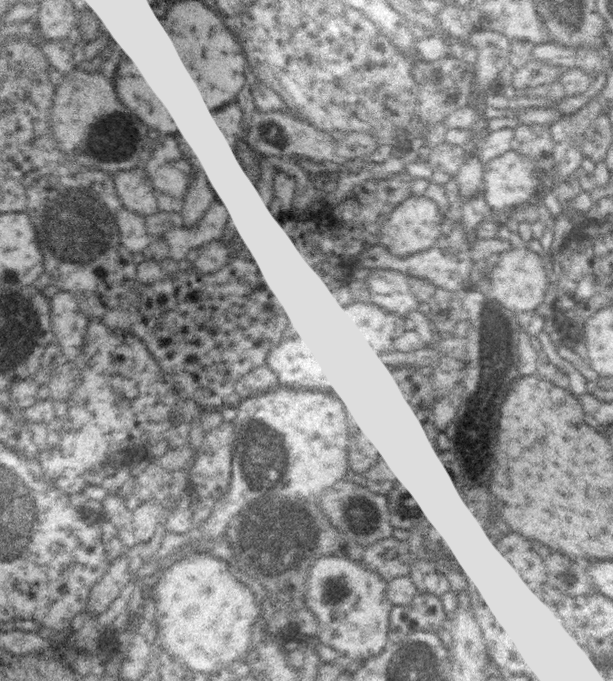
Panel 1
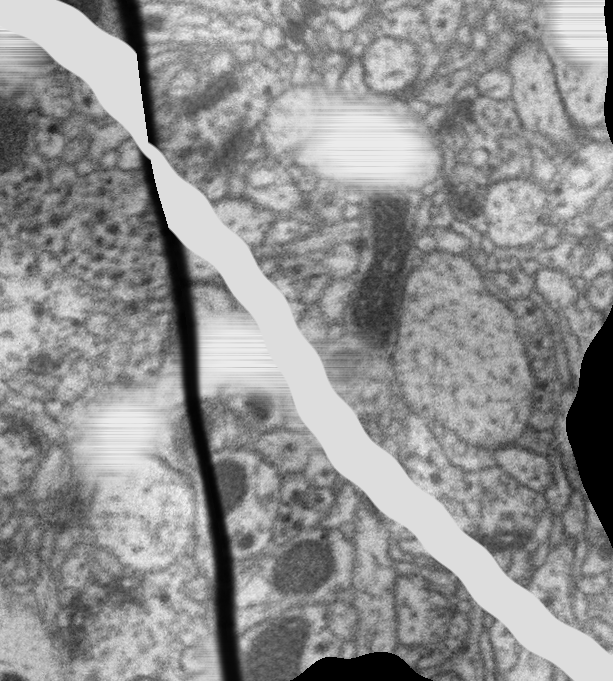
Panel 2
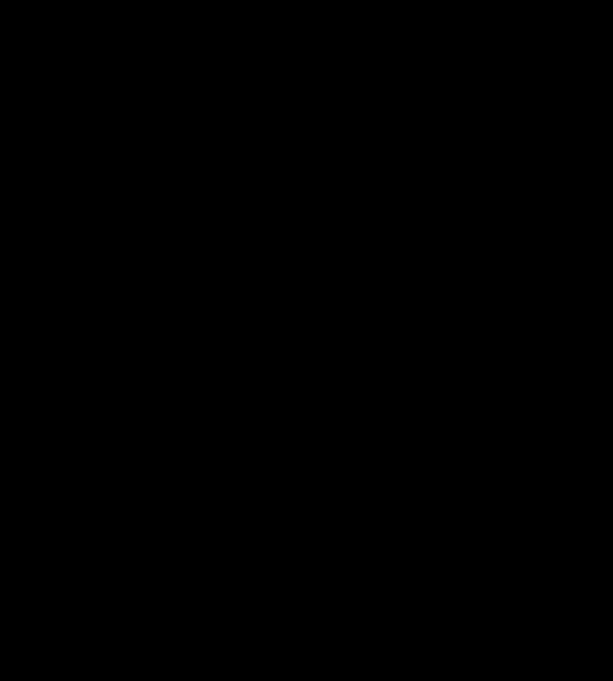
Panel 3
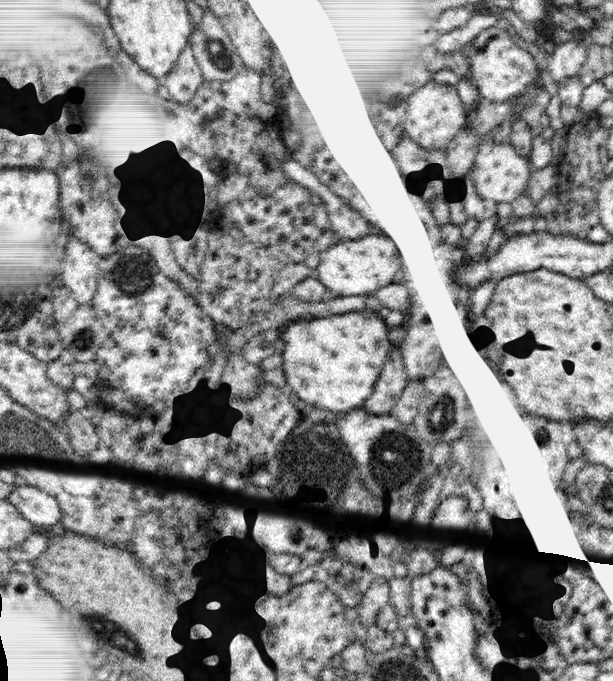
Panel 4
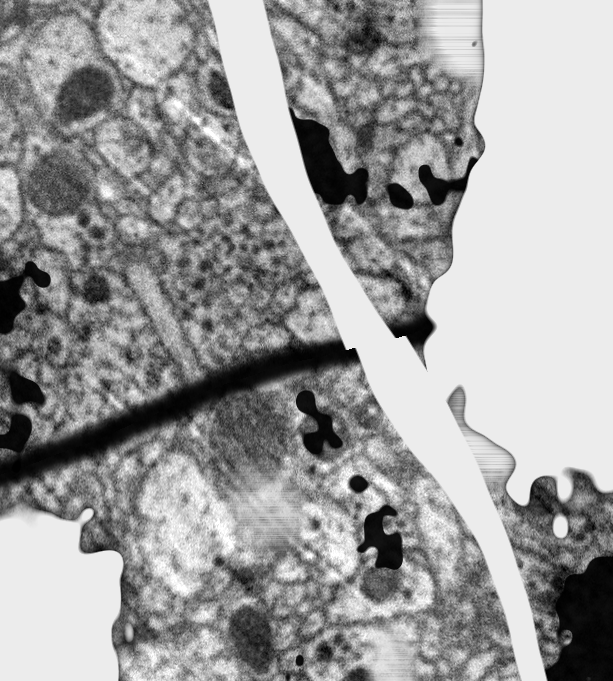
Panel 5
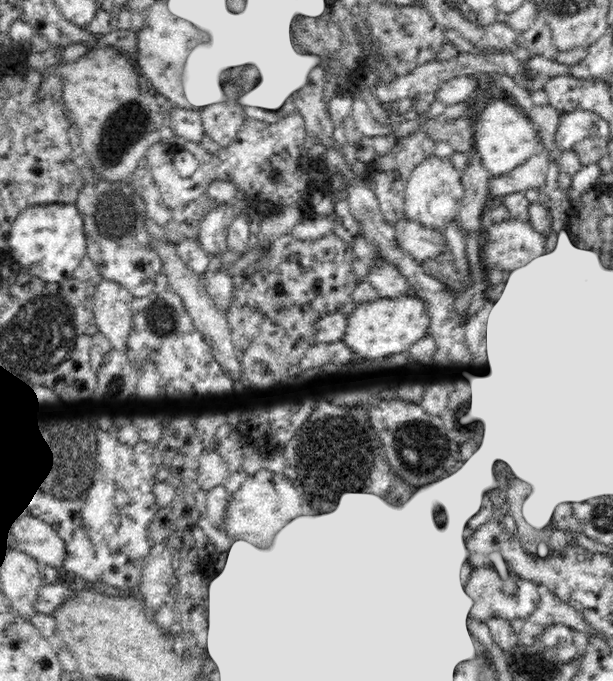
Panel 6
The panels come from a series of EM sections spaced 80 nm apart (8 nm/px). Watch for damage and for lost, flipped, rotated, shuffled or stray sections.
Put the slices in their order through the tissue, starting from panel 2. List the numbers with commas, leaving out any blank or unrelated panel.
2, 1, 5, 6, 4

